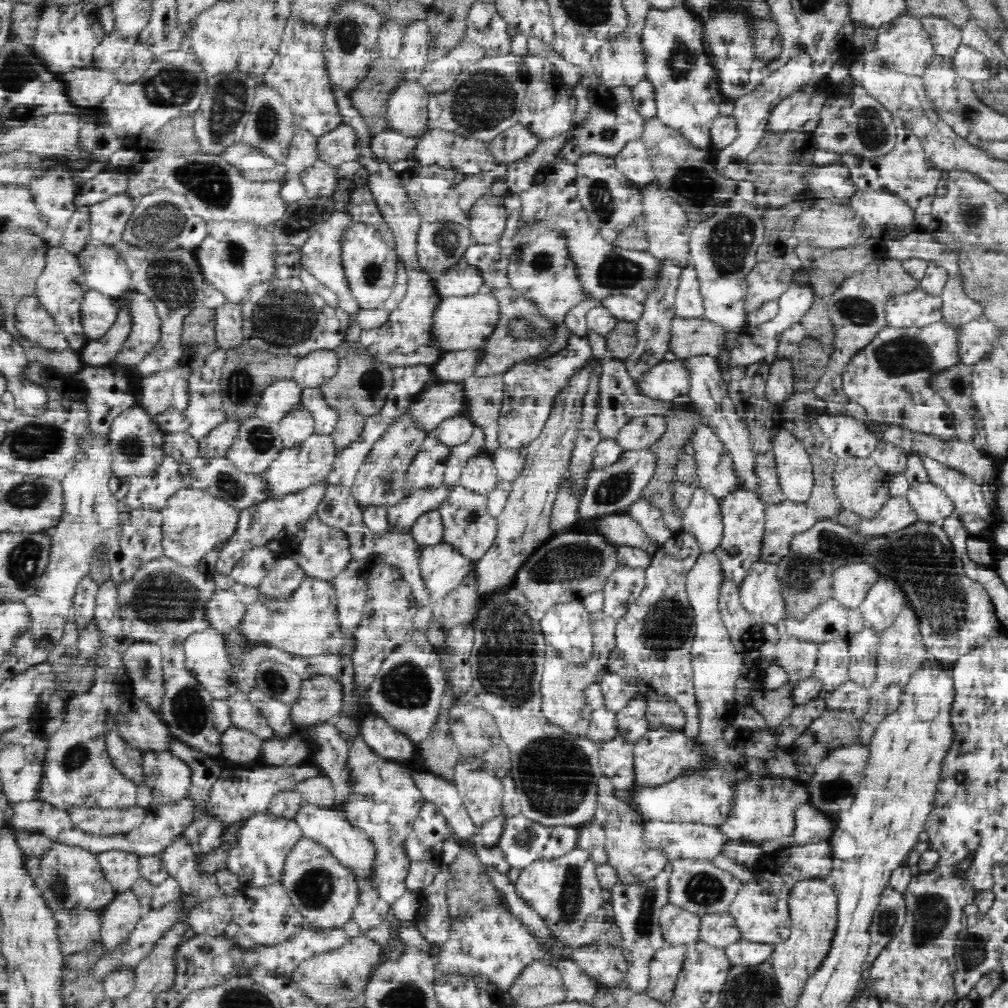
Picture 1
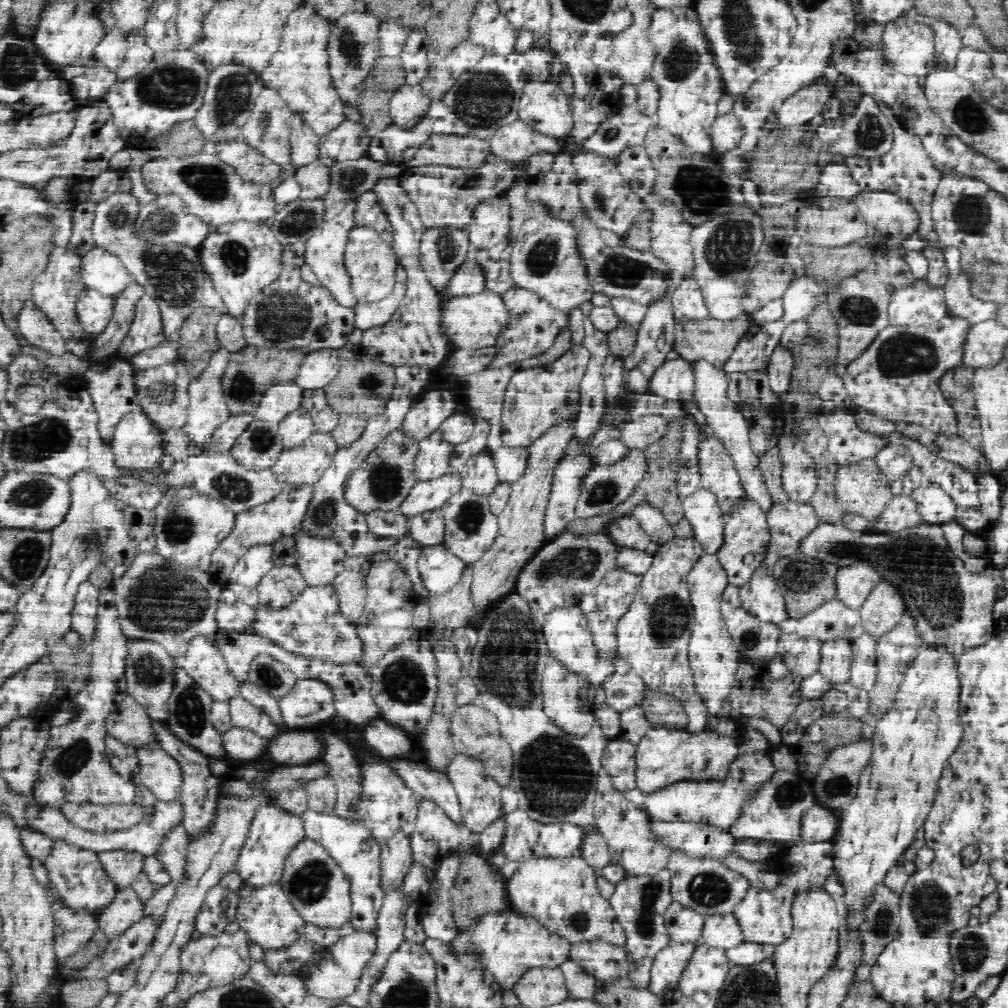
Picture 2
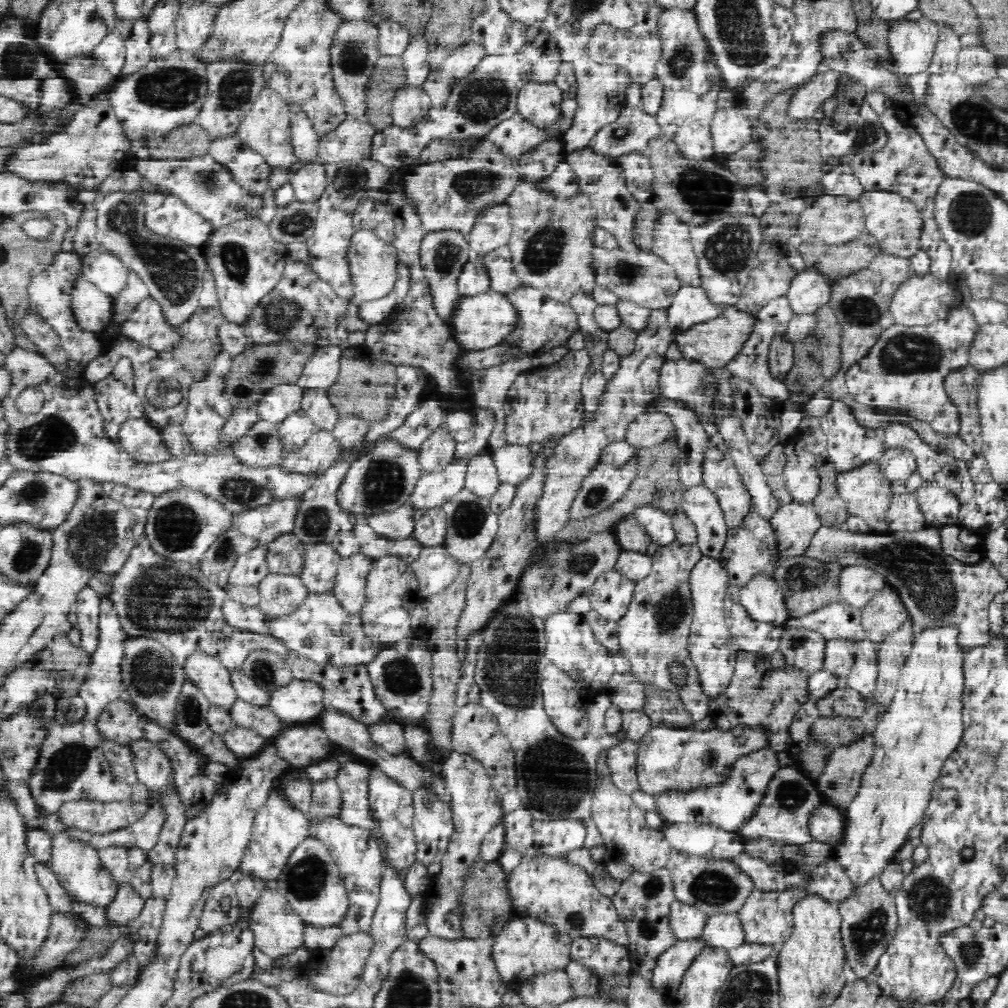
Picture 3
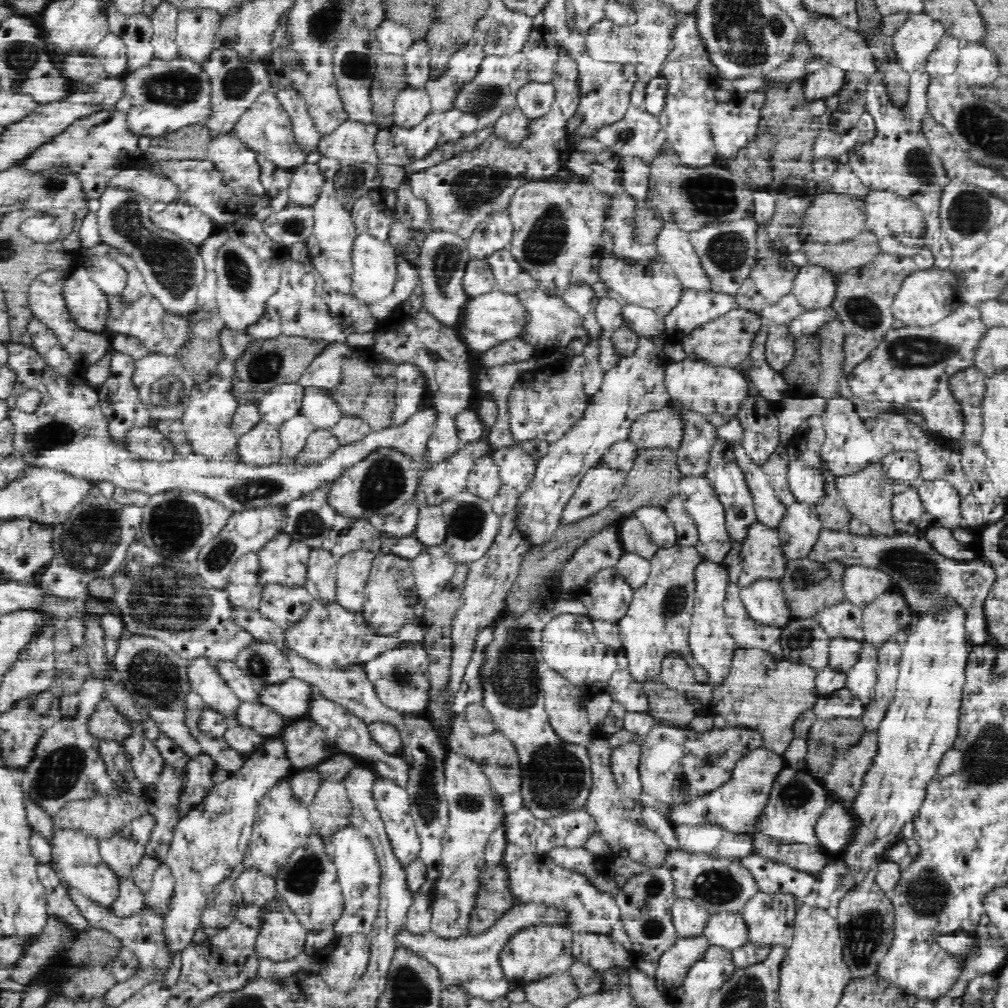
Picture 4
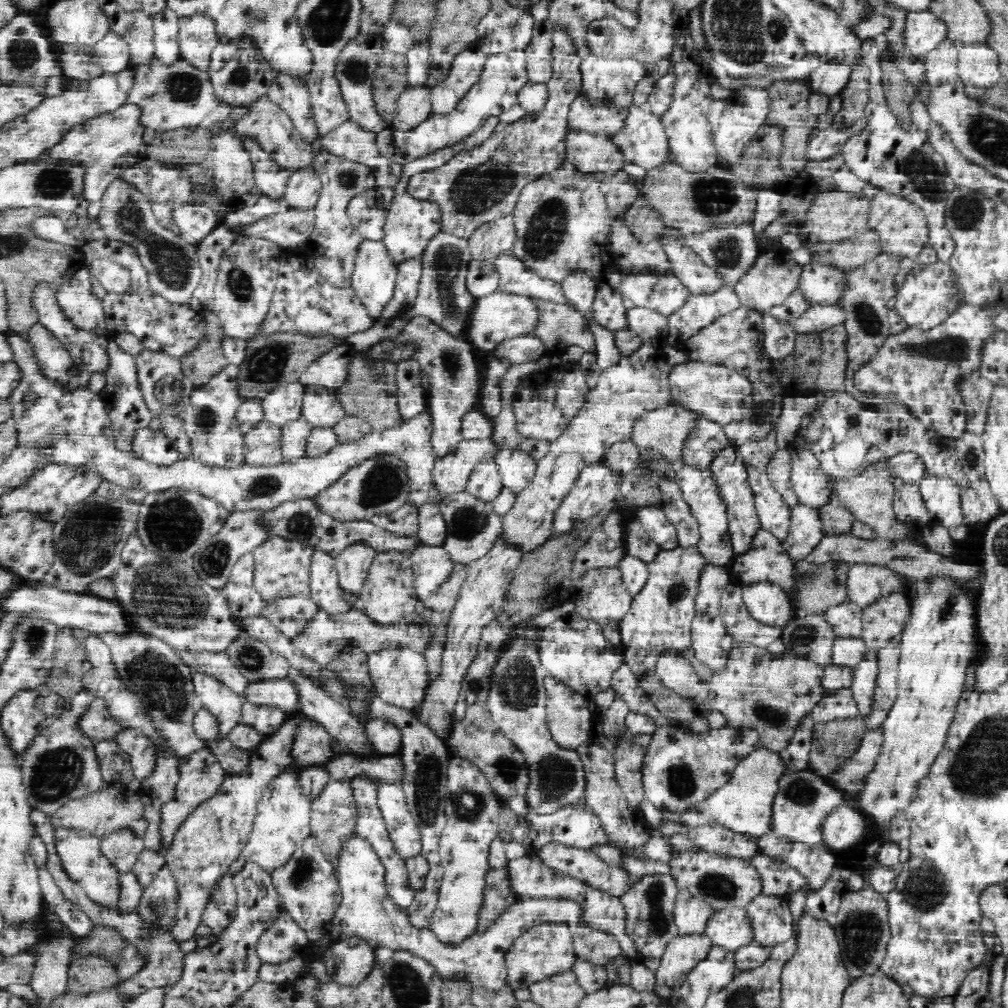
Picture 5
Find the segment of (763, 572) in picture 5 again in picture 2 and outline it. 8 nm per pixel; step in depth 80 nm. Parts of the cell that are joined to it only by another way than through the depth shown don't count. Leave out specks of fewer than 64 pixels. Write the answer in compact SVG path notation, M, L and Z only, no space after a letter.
M744 496L726 514L725 527L723 530L723 543L717 552L718 560L724 567L729 584L742 587L750 578L752 573L764 565L763 560L767 551L769 541L766 512L755 500Z

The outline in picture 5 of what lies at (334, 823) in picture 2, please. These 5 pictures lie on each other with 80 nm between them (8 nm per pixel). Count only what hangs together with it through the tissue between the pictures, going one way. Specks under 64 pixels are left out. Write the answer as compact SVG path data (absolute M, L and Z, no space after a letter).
M356 832L342 840L342 848L336 857L337 877L342 893L342 902L335 918L333 919L329 937L335 942L348 937L362 937L370 945L390 948L393 951L407 950L416 956L427 960L440 974L444 982L451 979L460 978L465 980L469 986L483 988L488 992L500 992L507 984L507 970L505 969L505 954L511 944L526 930L533 926L539 926L545 922L564 923L570 928L575 928L580 924L579 909L569 900L550 900L550 899L528 899L517 900L504 914L492 924L488 929L481 933L468 935L464 940L457 943L444 943L430 929L414 929L408 921L407 911L400 911L398 906L391 908L384 888L384 867L380 863L379 857L374 853L373 847L360 837Z

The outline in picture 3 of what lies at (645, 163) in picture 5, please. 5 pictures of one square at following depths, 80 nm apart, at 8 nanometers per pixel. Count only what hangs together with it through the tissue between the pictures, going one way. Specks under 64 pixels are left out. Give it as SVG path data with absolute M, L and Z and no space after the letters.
M625 106L618 118L603 126L590 140L588 148L612 161L627 152L642 151L652 140L662 134L654 116L646 114L640 106Z

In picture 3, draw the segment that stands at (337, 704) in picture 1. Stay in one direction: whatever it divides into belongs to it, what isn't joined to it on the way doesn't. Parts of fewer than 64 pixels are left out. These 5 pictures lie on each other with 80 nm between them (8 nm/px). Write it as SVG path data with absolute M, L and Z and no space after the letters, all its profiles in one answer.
M294 679L284 688L270 693L274 714L291 726L317 723L326 712L326 697L322 685L311 680Z

